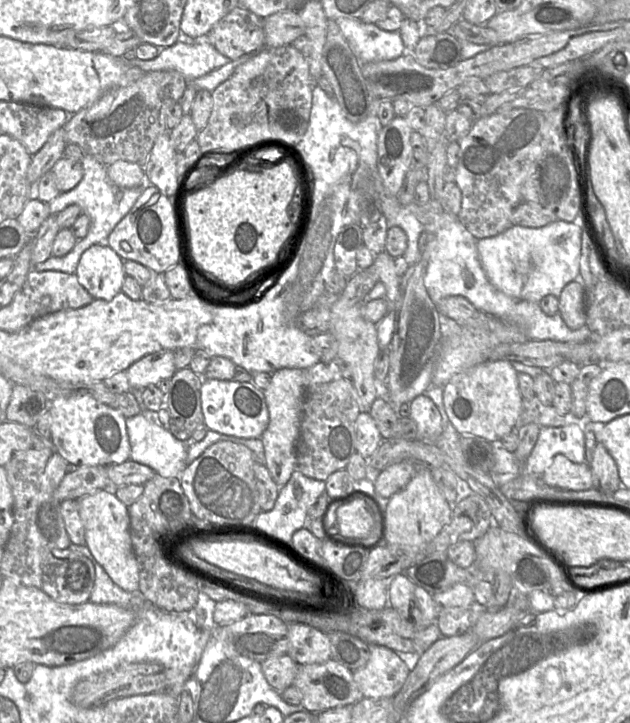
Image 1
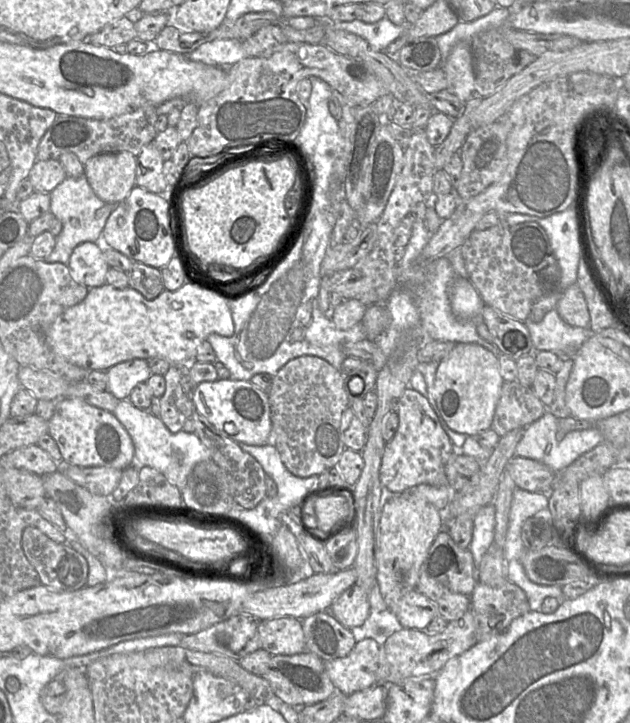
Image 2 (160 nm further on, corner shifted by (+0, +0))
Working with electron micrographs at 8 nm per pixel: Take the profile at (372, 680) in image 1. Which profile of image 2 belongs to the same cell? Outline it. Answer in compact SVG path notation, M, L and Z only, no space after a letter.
M375 639L357 642L343 658L325 661L329 678L337 691L350 695L377 685L381 645Z

